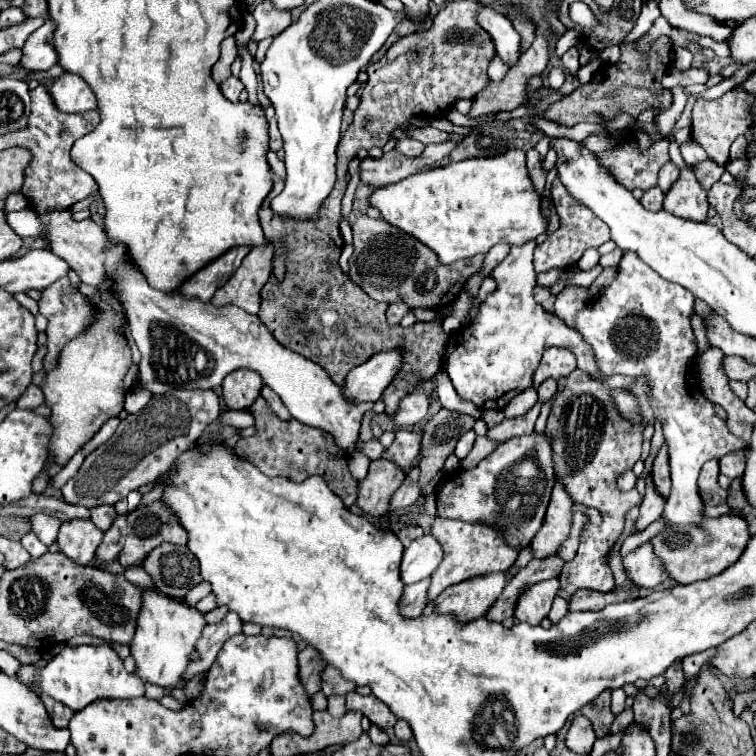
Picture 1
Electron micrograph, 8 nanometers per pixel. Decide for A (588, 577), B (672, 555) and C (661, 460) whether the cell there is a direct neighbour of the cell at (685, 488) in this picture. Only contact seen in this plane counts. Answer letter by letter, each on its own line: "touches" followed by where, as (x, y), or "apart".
A: touches (648, 386)
B: touches (687, 525)
C: touches (668, 468)

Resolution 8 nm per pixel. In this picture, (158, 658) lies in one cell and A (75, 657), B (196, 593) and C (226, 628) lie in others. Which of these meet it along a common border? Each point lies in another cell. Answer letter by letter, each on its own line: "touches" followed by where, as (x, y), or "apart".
A: touches (139, 677)
B: touches (188, 603)
C: touches (199, 638)

